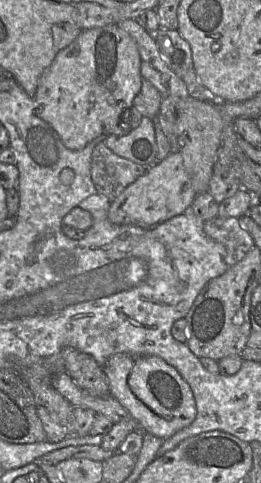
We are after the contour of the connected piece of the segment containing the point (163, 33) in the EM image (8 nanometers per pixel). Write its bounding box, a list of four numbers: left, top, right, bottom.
[155,28,194,78]

